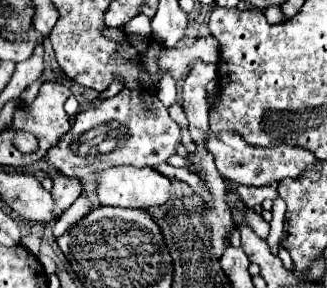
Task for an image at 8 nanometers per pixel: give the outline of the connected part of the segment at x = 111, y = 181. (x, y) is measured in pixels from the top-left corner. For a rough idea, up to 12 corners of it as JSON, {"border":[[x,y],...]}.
{"border":[[152,167],[98,175],[98,201],[146,209],[170,201],[170,179]]}

